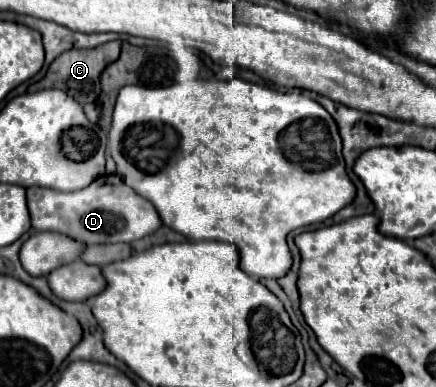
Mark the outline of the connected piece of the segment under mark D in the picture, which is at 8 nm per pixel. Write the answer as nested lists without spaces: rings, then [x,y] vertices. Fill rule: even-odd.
[[[118,174],[100,176],[88,188],[76,192],[60,192],[50,188],[32,186],[28,188],[28,210],[32,216],[32,230],[42,232],[60,232],[84,244],[114,244],[114,242],[134,242],[162,226],[162,220],[154,204],[132,188],[128,188]],[[126,224],[126,226],[124,226]]]

